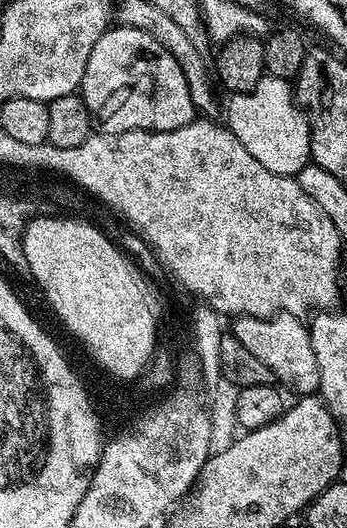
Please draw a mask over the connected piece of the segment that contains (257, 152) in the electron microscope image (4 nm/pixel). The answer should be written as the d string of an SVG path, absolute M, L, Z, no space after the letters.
M265 75L249 92L231 94L228 100L224 111L228 117L227 128L262 167L288 176L297 176L305 165L307 167L311 160L308 118L296 104L293 88L287 80Z

